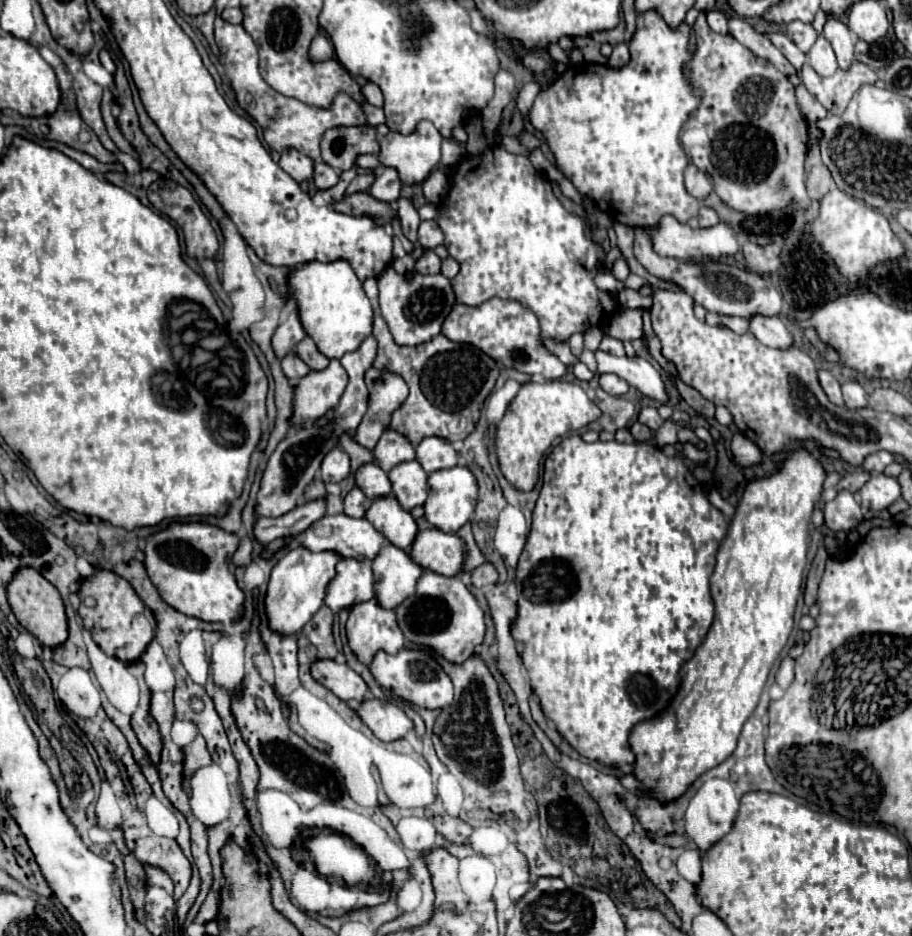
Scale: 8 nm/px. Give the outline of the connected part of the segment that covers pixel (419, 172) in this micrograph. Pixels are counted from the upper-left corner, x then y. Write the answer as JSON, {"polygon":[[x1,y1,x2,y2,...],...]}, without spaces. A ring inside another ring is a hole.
{"polygon":[[421,121,411,135,401,135,401,133,389,131,385,135,385,139,381,141,381,151,379,151,377,157,379,157,381,165,397,169,397,173,401,175,403,185,415,185,415,183,425,181,429,177,429,173,433,171,433,167,437,167,439,147,441,147,439,131,433,127,433,123]]}

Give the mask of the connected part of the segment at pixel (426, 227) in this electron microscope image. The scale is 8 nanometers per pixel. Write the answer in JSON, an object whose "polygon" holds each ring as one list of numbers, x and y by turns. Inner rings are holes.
{"polygon":[[421,221,419,245,425,249,435,249,437,245,443,245,443,231,437,225,437,221]]}

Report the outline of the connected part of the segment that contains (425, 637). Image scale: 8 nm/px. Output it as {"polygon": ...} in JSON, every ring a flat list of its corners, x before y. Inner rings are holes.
{"polygon":[[425,571,425,575,417,581,417,591,395,611,397,623,401,623,401,631,407,641,431,647,449,663,463,663,469,659,475,645,479,645,485,637,485,615,477,605,477,599,457,577]]}

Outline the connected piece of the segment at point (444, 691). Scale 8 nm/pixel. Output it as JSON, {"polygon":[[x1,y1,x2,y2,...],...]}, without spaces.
{"polygon":[[401,649,397,655,387,655,385,651,379,651,369,665,375,681,383,687,389,689,391,693,399,695,401,699,423,707,423,709,443,709,449,707,453,701,453,683,449,675,441,669,441,665,423,651,413,651,413,649]]}

